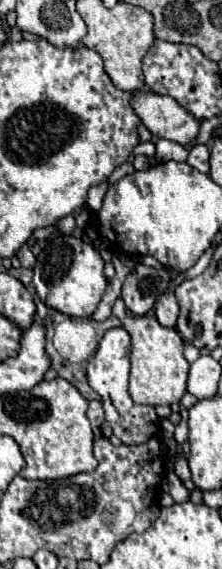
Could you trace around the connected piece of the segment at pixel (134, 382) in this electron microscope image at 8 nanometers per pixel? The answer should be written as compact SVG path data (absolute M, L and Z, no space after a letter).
M117 298L112 315L115 315L131 335L131 375L129 375L129 393L135 403L141 405L173 405L179 403L187 391L187 373L189 363L183 357L183 341L173 327L163 327L155 317L127 315L126 307Z

